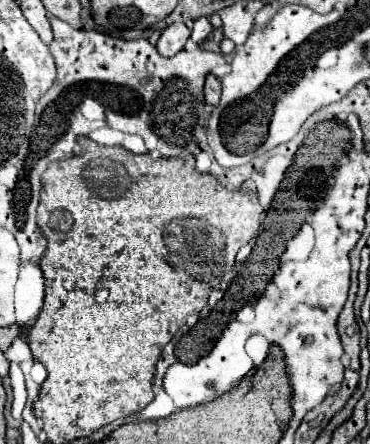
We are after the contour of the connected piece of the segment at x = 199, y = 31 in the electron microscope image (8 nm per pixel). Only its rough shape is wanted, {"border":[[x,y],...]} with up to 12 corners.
{"border":[[195,19],[191,39],[203,43],[213,27],[209,19]]}

